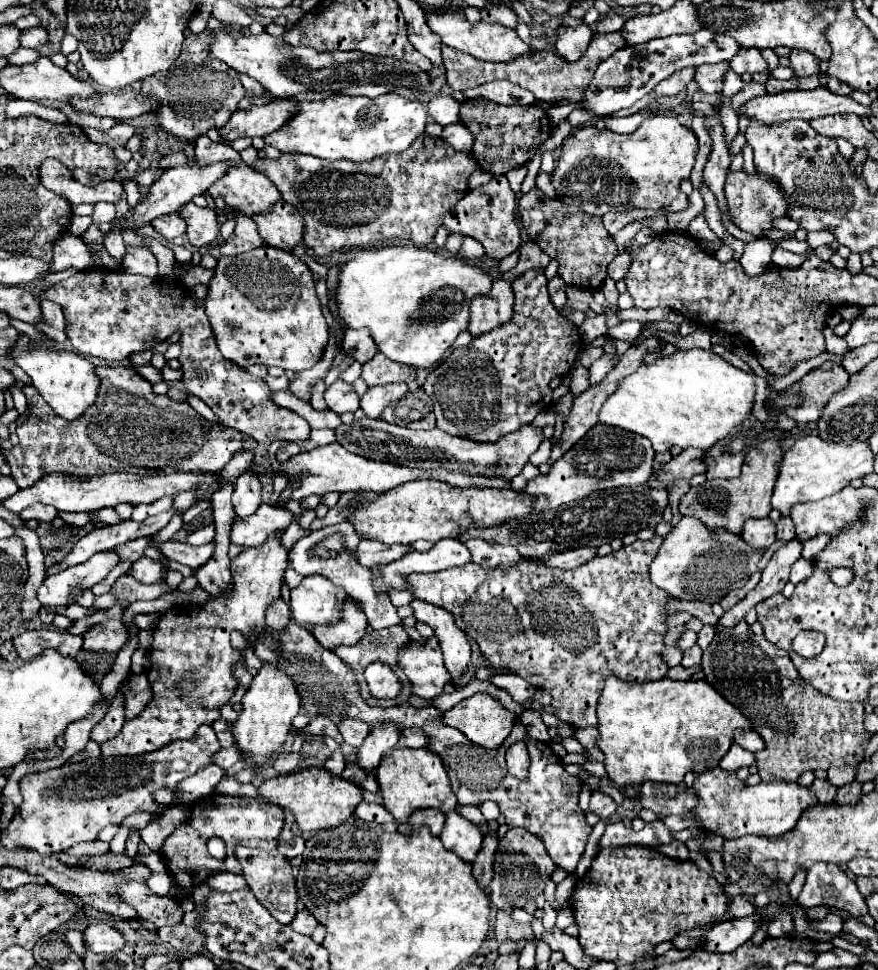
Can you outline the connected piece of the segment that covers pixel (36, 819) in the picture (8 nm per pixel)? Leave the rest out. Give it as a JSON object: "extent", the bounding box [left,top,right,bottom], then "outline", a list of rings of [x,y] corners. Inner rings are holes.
{"extent":[1,725,221,855],"outline":[[[211,725],[207,727],[199,727],[199,731],[195,733],[195,737],[191,737],[189,741],[175,741],[169,743],[167,747],[161,747],[159,751],[147,753],[147,755],[139,755],[139,757],[97,757],[97,759],[87,759],[83,763],[75,763],[75,765],[61,765],[57,769],[51,771],[43,771],[43,773],[31,773],[25,775],[19,781],[19,789],[23,795],[23,805],[17,809],[15,819],[9,823],[9,827],[5,831],[1,831],[1,843],[5,847],[29,847],[29,849],[37,849],[41,855],[51,855],[57,851],[63,851],[67,847],[71,847],[73,843],[81,843],[81,841],[97,841],[97,835],[103,827],[107,825],[121,825],[121,821],[133,813],[139,811],[147,811],[147,813],[159,813],[165,811],[169,807],[175,807],[179,803],[171,803],[171,805],[161,805],[155,801],[155,791],[157,789],[169,789],[169,791],[177,791],[177,785],[185,779],[195,775],[197,771],[205,769],[207,765],[213,763],[213,755],[221,749],[217,735],[213,731]]]}

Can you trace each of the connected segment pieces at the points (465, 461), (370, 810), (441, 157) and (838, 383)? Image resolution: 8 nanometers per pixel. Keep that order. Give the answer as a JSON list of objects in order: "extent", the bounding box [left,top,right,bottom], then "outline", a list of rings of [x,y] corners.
[{"extent":[335,417,545,479],"outline":[[[363,417],[353,421],[351,425],[341,425],[335,429],[337,441],[351,453],[375,459],[375,461],[389,461],[395,465],[405,467],[419,467],[419,469],[445,469],[445,471],[467,471],[469,475],[483,475],[483,477],[501,477],[513,479],[519,475],[539,445],[545,441],[541,427],[523,425],[521,429],[503,435],[503,439],[495,443],[475,443],[473,439],[463,439],[455,435],[447,435],[441,429],[429,431],[413,431],[407,427],[391,425],[383,419],[369,419]]]},{"extent":[355,801,393,825],"outline":[[[361,801],[359,807],[355,809],[355,815],[363,821],[375,821],[379,825],[385,825],[385,823],[391,823],[393,821],[393,815],[383,807],[383,805],[377,805],[377,803],[367,803],[367,801]]]},{"extent":[255,135,477,257],"outline":[[[423,135],[399,155],[381,155],[371,161],[355,163],[347,159],[315,159],[313,155],[281,155],[279,159],[257,159],[255,171],[267,175],[281,191],[283,201],[293,205],[305,221],[305,245],[317,255],[329,257],[341,247],[371,247],[391,239],[405,239],[417,247],[433,243],[441,217],[469,191],[469,175],[477,169],[471,153],[451,149],[443,139]]]},{"extent":[783,361,851,423],"outline":[[[825,361],[821,367],[809,371],[791,391],[803,393],[803,403],[795,409],[783,411],[783,415],[795,419],[797,423],[811,423],[819,421],[823,407],[829,403],[831,395],[839,393],[851,375],[843,369],[843,365]]]}]

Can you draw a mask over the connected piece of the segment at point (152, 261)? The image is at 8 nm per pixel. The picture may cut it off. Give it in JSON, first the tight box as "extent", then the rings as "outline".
{"extent":[121,247,157,277],"outline":[[[127,247],[121,265],[127,273],[141,273],[147,277],[157,277],[157,257],[147,247]]]}

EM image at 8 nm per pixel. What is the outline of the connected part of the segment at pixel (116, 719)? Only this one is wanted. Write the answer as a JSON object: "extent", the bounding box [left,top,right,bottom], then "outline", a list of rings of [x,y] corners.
{"extent":[91,671,133,743],"outline":[[[129,671],[129,675],[119,683],[117,693],[115,693],[115,697],[111,699],[111,703],[107,707],[105,717],[91,731],[93,741],[103,743],[103,741],[115,737],[119,733],[119,729],[123,727],[123,723],[125,723],[125,687],[131,681],[131,677],[133,677],[133,673]]]}

